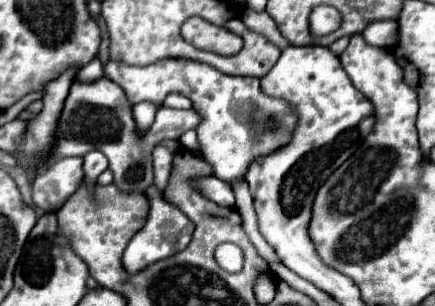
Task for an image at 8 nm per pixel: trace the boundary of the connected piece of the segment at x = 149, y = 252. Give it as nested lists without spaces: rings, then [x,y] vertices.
[[[150,187],[148,189],[148,197],[150,197],[150,215],[148,215],[148,221],[146,225],[130,239],[124,255],[122,255],[122,265],[124,269],[134,275],[134,273],[140,273],[142,269],[150,267],[150,263],[154,261],[160,261],[160,259],[166,259],[178,251],[182,251],[188,243],[190,243],[190,237],[194,233],[194,223],[174,205],[166,203],[162,199],[162,195],[158,193],[156,187]]]

